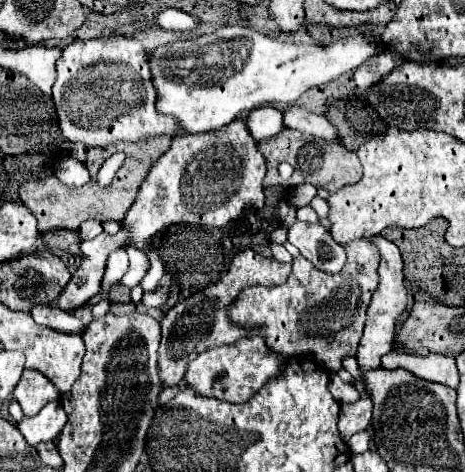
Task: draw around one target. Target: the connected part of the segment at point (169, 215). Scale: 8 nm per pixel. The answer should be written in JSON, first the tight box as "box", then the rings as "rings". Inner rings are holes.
{"box":[59,116,267,312],"rings":[[[245,116],[231,122],[223,130],[201,136],[175,136],[169,150],[151,166],[141,182],[135,202],[121,220],[121,230],[113,236],[99,234],[93,240],[81,242],[81,266],[71,276],[63,294],[59,296],[59,308],[71,312],[89,302],[97,292],[105,272],[105,262],[111,250],[125,250],[129,246],[141,248],[155,232],[171,224],[199,224],[221,228],[237,220],[245,206],[263,208],[263,178],[267,172],[267,160],[259,152],[253,140]]]}

